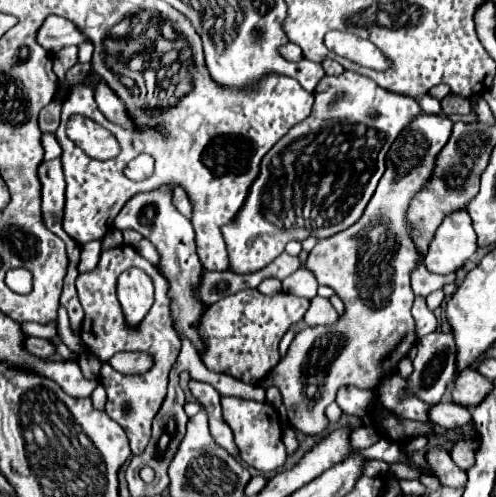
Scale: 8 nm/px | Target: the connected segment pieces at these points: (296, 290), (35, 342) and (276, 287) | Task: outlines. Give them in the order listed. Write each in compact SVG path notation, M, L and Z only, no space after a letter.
M299 268L297 272L293 272L291 276L287 276L283 280L283 292L291 292L295 296L303 296L303 298L313 298L317 294L317 280L315 276L305 270L305 268Z
M27 338L25 340L25 348L31 352L31 354L35 354L35 356L39 356L39 358L49 358L49 356L53 356L55 354L55 344L51 342L51 340L45 340L45 338Z
M276 278L265 279L257 288L264 295L273 296L282 289L282 282Z

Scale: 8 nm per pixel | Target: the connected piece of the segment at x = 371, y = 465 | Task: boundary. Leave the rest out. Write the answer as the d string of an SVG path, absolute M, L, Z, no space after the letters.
M370 460L366 463L363 475L368 477L378 476L387 473L390 470L386 462L380 460Z

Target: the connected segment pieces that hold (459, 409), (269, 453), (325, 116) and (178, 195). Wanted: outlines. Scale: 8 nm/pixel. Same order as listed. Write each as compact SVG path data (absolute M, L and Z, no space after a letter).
M443 398L441 404L433 404L429 408L429 420L443 428L461 428L471 422L471 412L465 406L453 404L451 400Z
M221 396L221 406L223 406L223 418L233 430L235 444L239 448L241 460L261 472L271 472L277 470L285 464L287 452L281 442L281 422L277 410L267 404L267 402L253 402L253 400L243 400L235 396Z
M345 70L341 76L325 76L319 86L315 88L315 104L313 104L313 112L307 116L307 120L303 120L301 124L295 124L267 154L265 158L261 160L261 170L259 170L259 176L257 180L253 182L251 190L249 190L249 196L241 208L241 212L237 214L237 220L233 220L233 224L227 224L221 228L223 232L223 238L227 242L227 252L229 252L229 270L231 272L237 272L237 274L249 274L249 272L257 272L261 270L263 266L267 266L271 260L275 260L285 244L289 240L303 240L307 236L315 236L315 238L329 238L341 230L347 230L349 226L353 226L361 216L363 216L363 210L365 206L369 204L375 188L377 188L377 182L381 178L381 174L385 172L385 154L389 150L389 146L393 144L393 140L399 136L399 132L409 124L411 118L415 118L417 114L421 112L419 104L415 98L409 98L409 96L399 96L399 94L393 94L393 92L387 92L385 88L377 86L371 78L367 76L361 76L357 72L351 72L351 70Z
M173 190L173 206L187 218L191 218L191 206L187 200L187 194L183 190Z

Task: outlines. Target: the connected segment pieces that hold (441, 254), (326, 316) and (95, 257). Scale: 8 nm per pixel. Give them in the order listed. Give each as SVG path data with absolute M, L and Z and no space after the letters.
M461 208L461 212L451 212L441 222L423 264L429 272L451 274L471 258L475 248L477 238L469 214L465 208Z
M315 296L311 300L311 308L307 310L303 322L307 326L317 326L317 324L333 324L337 320L337 310L331 306L327 298Z
M87 242L81 246L81 262L79 262L79 274L91 272L97 268L99 262L99 254L101 254L101 242Z

